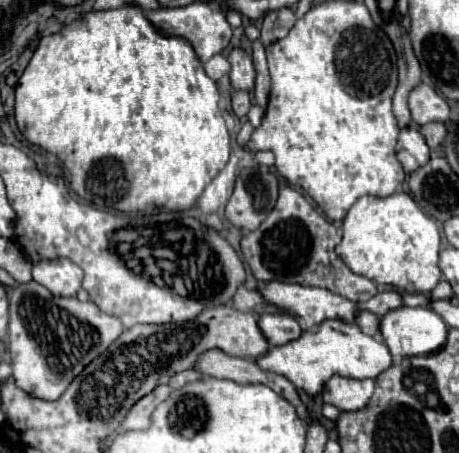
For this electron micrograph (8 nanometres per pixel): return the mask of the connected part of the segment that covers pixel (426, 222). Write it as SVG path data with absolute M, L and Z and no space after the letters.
M394 193L386 199L380 197L360 197L344 217L344 235L336 245L338 257L362 277L368 277L380 285L387 285L395 290L410 293L430 293L440 281L438 251L440 251L440 231L432 217L428 217L408 193Z

